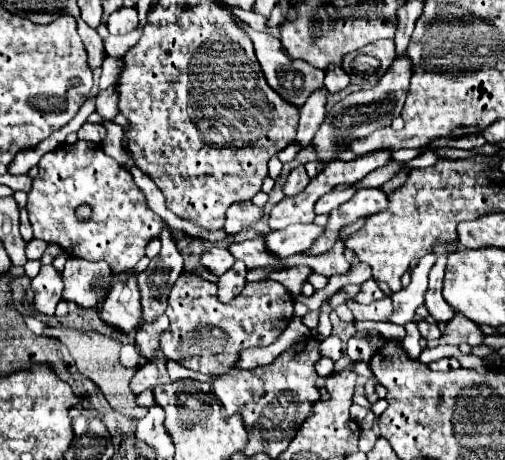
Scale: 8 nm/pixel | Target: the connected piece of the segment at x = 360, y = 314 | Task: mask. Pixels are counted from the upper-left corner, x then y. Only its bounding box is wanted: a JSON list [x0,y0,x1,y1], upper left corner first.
[346,298,392,320]

